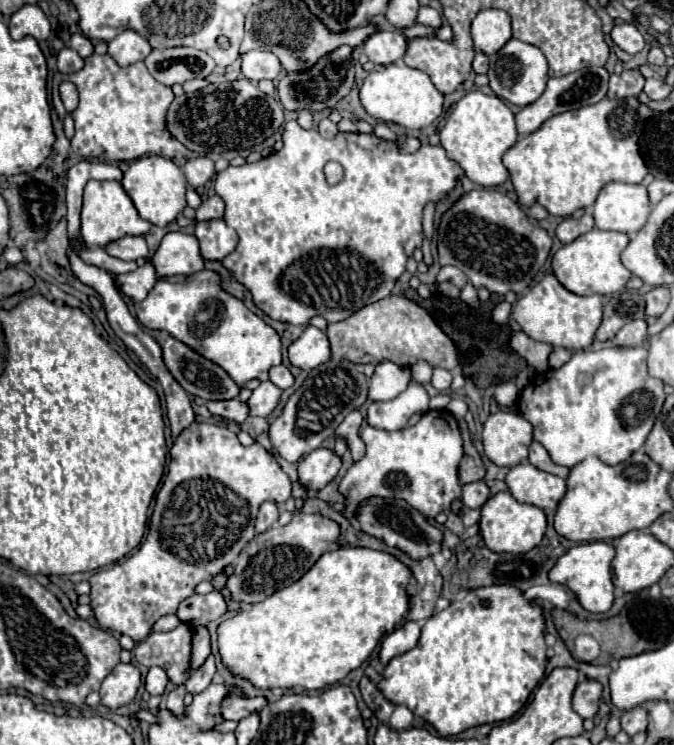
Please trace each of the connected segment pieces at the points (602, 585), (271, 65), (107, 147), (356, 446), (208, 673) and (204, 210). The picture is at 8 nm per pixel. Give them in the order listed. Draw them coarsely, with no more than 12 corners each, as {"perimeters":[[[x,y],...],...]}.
{"perimeters":[[[575,545],[549,571],[583,609],[611,609],[615,549]],[[249,51],[241,71],[251,83],[275,81],[281,63],[271,51]],[[89,55],[53,75],[79,91],[73,151],[103,161],[189,157],[167,137],[173,101],[143,61]],[[351,411],[335,429],[335,439],[343,439],[359,461],[365,453],[359,437],[359,411]],[[213,655],[189,677],[185,691],[201,693],[215,675]],[[219,195],[209,197],[195,211],[195,221],[221,219],[225,205]]]}

